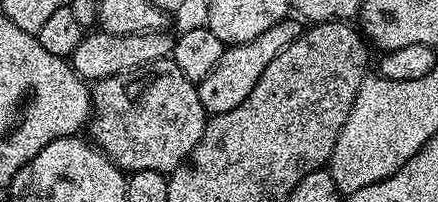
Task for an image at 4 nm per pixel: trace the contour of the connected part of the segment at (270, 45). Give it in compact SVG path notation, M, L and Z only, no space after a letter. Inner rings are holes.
M294 18L282 19L280 23L273 25L273 29L261 33L261 37L253 37L253 41L237 43L224 50L221 61L217 61L217 69L213 69L213 73L209 73L209 77L205 77L197 85L201 105L208 116L229 113L229 109L237 109L237 105L241 105L241 101L245 101L245 97L253 93L253 85L261 81L261 73L265 73L269 61L273 61L273 57L277 57L281 49L289 49L289 45L293 45L295 38L300 35L301 27L298 25L300 26Z

